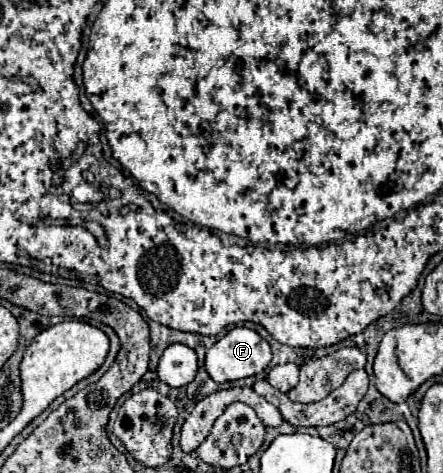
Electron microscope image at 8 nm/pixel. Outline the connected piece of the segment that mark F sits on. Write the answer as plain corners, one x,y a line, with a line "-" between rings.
235,327
231,331
225,333
225,337
221,337
209,351
205,357
205,367
207,373
211,375
213,381
217,383
229,383
229,381
237,381
243,377
251,377
257,375
261,371
265,371
265,367
271,361
271,347
265,339
261,339
261,335
249,327

